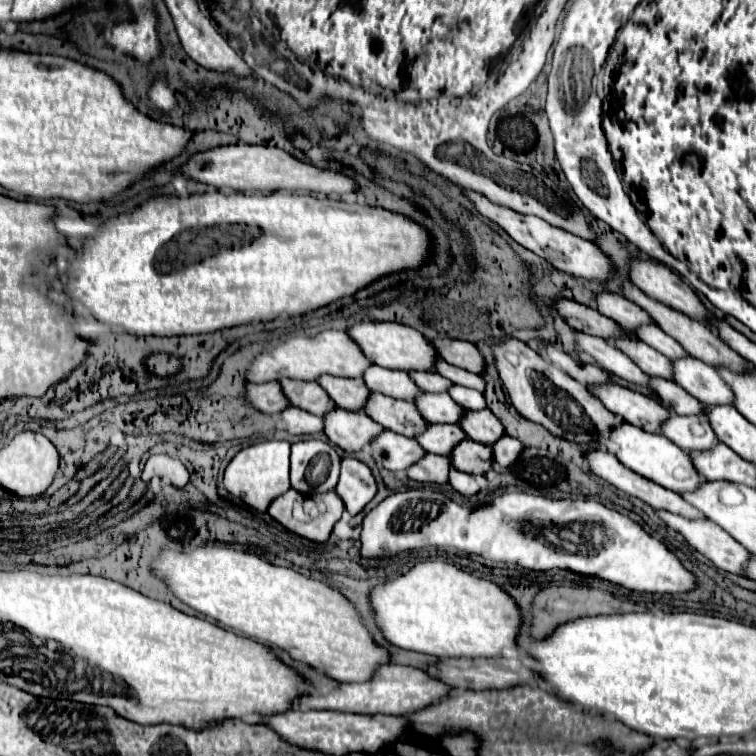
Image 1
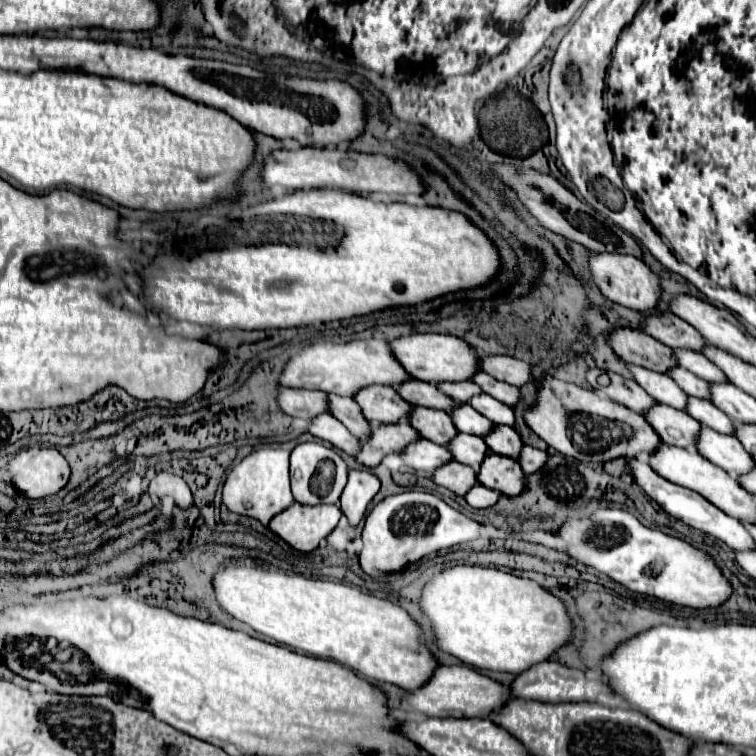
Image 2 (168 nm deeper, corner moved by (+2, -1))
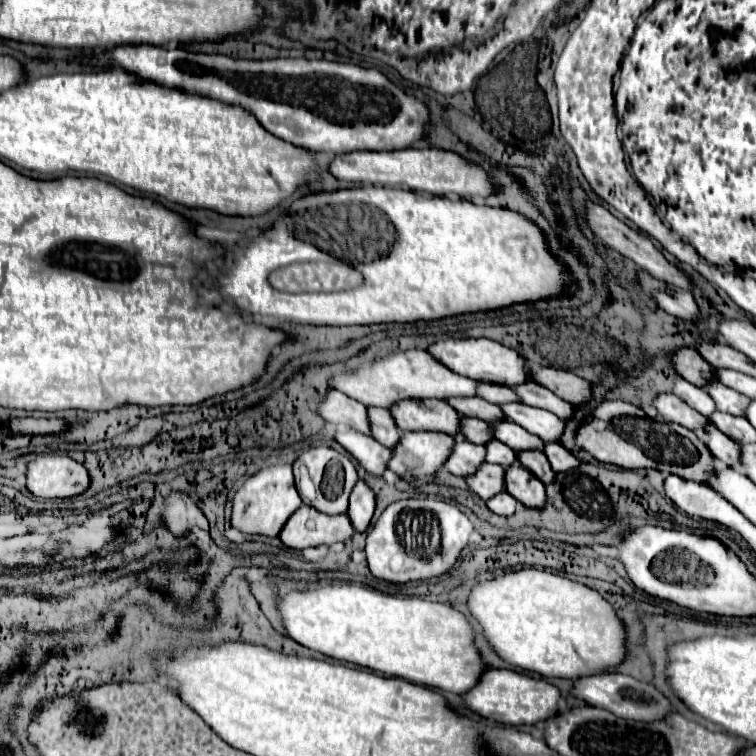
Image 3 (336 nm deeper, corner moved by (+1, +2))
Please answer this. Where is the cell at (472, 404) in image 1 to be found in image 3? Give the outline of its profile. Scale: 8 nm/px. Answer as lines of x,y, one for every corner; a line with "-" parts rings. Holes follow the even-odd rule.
502,404
500,408
504,410
504,414
508,414
508,420
540,436
544,442
560,442
564,434
566,428
564,422
548,410
526,406
526,404

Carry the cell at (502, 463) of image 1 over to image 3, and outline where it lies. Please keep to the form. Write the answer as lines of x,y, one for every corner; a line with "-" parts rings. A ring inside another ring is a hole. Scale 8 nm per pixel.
546,444
544,454
556,472
568,472
580,466
580,460
570,450
566,450
562,444

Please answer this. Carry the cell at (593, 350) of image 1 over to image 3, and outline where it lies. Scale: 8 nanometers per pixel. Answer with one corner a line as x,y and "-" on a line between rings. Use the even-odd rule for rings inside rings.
674,378
674,394
680,396
684,402
688,402
692,408
696,408
704,416
710,416
712,412
716,412
716,404
712,396
704,388
684,382
684,378

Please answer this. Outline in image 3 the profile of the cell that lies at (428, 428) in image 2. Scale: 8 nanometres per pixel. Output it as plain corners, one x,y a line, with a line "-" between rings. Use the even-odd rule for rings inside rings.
464,418
462,436
464,436
468,442
474,442
474,444
488,444
490,440
494,440
492,426
490,426
488,422
476,420
476,418

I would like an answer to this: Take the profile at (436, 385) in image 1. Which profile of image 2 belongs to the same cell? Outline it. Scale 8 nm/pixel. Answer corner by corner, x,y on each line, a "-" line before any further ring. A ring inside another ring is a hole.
443,381
443,383
437,383
437,389
441,393
445,393
447,397
451,397
453,401
459,401
459,403
469,401
473,395
483,393
481,387
477,387
471,381

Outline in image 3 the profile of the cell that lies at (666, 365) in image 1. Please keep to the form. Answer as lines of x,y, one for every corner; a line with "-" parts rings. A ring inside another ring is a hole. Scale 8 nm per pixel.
710,382
706,386
708,394
712,394
716,406
720,412
728,412
734,416
744,416
746,408
750,406
750,398
744,394
738,394
736,390
720,384
720,382

